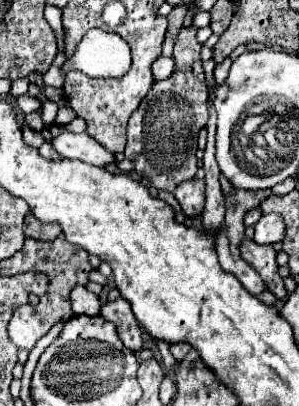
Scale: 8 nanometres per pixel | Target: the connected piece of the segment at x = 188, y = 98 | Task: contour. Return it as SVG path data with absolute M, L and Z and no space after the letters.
M186 26L180 30L174 46L174 74L154 84L154 88L148 92L148 96L128 122L128 142L124 150L126 158L134 162L140 176L148 178L156 190L164 192L174 192L178 184L192 180L198 170L196 140L200 128L204 128L208 120L208 92L200 60L202 46L196 40L196 32L196 26Z

